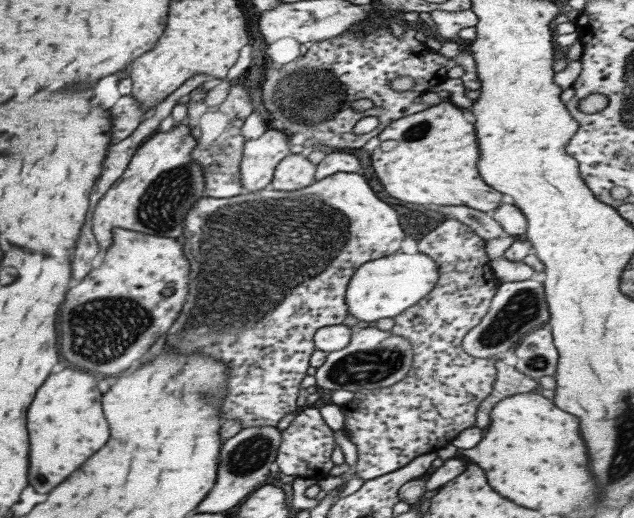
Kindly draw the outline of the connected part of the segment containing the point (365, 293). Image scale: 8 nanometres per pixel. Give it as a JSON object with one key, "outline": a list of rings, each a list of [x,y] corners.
{"outline":[[[400,251],[389,254],[385,257],[369,260],[359,265],[351,278],[348,280],[345,289],[345,306],[347,306],[347,315],[354,317],[358,322],[376,322],[381,318],[393,319],[403,310],[409,309],[415,302],[422,300],[431,292],[431,287],[437,282],[439,277],[438,267],[427,254],[405,254]]]}

